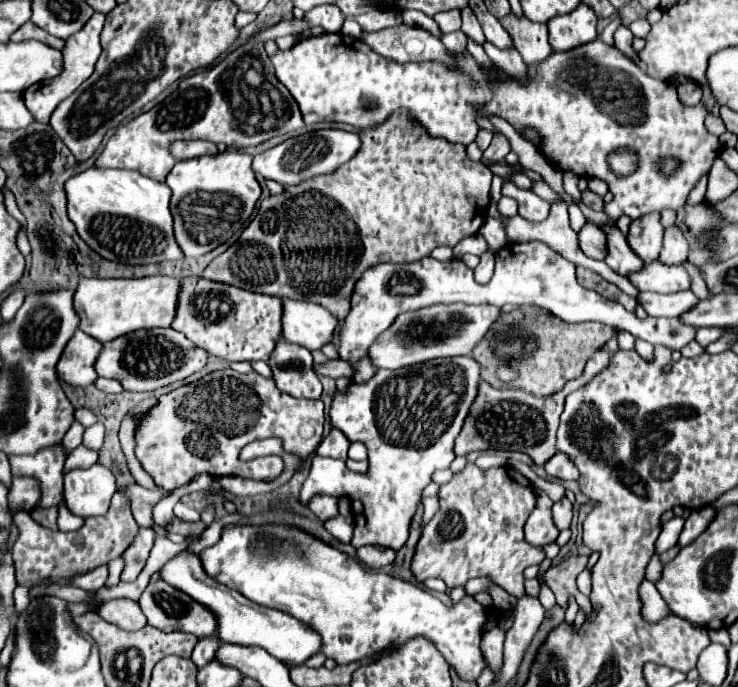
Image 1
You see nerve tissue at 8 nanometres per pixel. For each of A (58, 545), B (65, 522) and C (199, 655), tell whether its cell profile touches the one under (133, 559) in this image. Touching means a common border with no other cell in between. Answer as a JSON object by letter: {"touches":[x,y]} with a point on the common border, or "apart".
{"A":{"touches":[131,541]},"B":"apart","C":"apart"}

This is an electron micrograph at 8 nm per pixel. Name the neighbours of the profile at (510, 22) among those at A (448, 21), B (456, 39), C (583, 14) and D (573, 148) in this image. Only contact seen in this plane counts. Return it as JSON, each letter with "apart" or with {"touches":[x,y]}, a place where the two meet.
{"A":"apart","B":"apart","C":{"touches":[548,38]},"D":{"touches":[539,64]}}

